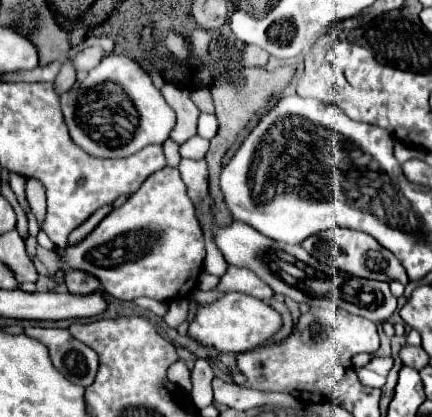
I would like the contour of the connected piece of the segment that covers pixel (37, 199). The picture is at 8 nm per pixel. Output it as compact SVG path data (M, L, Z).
M29 179L25 191L27 191L29 207L31 207L33 215L37 217L37 223L43 225L43 221L45 221L45 189L43 189L43 185L39 181Z

